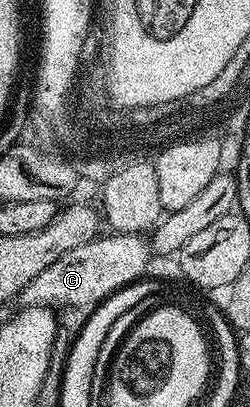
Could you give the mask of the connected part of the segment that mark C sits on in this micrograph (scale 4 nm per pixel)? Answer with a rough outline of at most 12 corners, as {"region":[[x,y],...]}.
{"region":[[122,232],[51,262],[27,308],[88,309],[140,281],[150,241]]}

